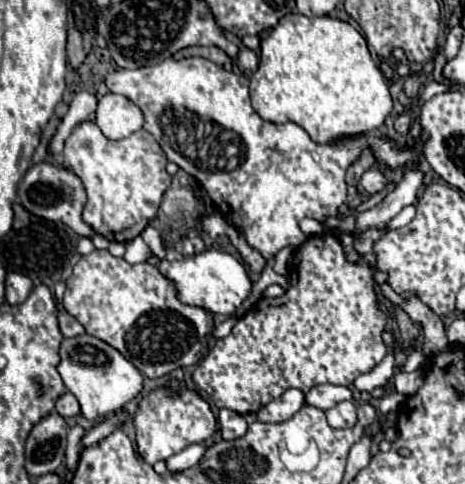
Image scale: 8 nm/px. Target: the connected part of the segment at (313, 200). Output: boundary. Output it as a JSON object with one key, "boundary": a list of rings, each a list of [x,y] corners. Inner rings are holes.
{"boundary":[[[168,58],[162,64],[156,66],[144,66],[138,70],[116,70],[106,76],[106,86],[114,94],[122,94],[128,100],[132,100],[144,116],[144,130],[150,132],[164,154],[168,156],[168,162],[174,162],[184,172],[192,174],[208,192],[208,196],[214,200],[214,204],[220,208],[220,212],[238,224],[238,210],[240,210],[240,228],[250,248],[258,250],[266,260],[274,258],[284,246],[302,244],[302,230],[298,222],[306,216],[310,218],[326,218],[336,216],[338,206],[346,200],[346,170],[350,164],[358,160],[358,156],[368,148],[372,150],[378,164],[396,170],[410,164],[418,164],[418,152],[420,152],[420,136],[414,138],[414,144],[400,146],[390,136],[374,136],[374,134],[358,134],[358,136],[342,136],[336,142],[328,144],[316,144],[304,128],[300,128],[294,122],[286,124],[272,124],[262,120],[256,110],[250,104],[248,96],[248,84],[250,80],[240,72],[226,72],[224,68],[218,68],[218,64],[206,60],[206,58],[186,58],[186,60],[174,60]],[[166,108],[172,108],[176,114],[180,108],[192,112],[190,118],[174,118],[170,122],[170,128],[164,128],[160,124],[160,116]],[[240,170],[246,174],[240,176]]]}

